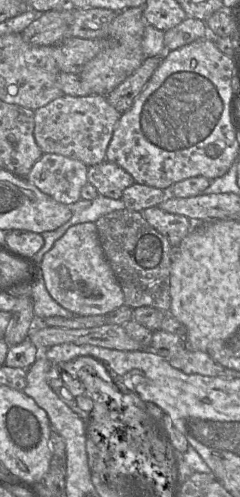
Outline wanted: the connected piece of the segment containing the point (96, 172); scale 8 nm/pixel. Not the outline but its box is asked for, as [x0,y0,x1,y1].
[87,160,135,199]

